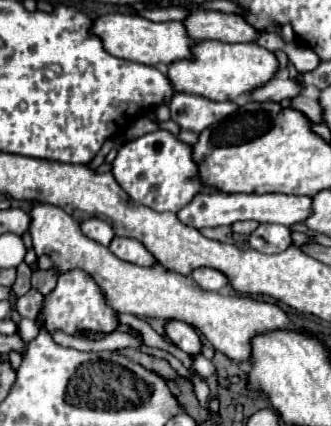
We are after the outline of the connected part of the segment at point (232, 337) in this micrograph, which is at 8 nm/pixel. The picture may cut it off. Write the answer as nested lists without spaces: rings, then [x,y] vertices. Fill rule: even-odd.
[[[35,203],[33,211],[29,213],[31,215],[31,239],[33,239],[33,249],[35,253],[41,257],[41,255],[47,255],[51,261],[53,261],[53,267],[55,271],[61,275],[61,273],[67,273],[67,271],[73,271],[73,269],[81,269],[85,271],[89,277],[95,279],[95,283],[99,285],[107,305],[111,309],[115,309],[117,313],[133,313],[137,317],[161,317],[161,319],[179,319],[195,329],[199,329],[205,339],[215,347],[215,351],[223,353],[225,357],[237,361],[237,363],[243,363],[243,361],[251,361],[253,357],[253,349],[251,349],[251,341],[253,337],[257,335],[263,335],[263,333],[273,333],[273,331],[303,331],[303,327],[295,325],[287,313],[283,309],[279,309],[277,305],[271,305],[271,303],[263,303],[263,301],[253,301],[251,297],[233,297],[233,295],[219,295],[219,293],[211,293],[211,291],[203,291],[203,289],[197,289],[193,279],[191,277],[185,277],[185,275],[179,275],[179,273],[173,273],[169,269],[165,269],[163,265],[155,265],[151,269],[147,267],[135,267],[133,263],[127,263],[127,261],[121,261],[117,259],[107,247],[87,239],[79,225],[75,223],[75,219],[71,215],[67,215],[63,209],[59,207],[53,207],[53,205],[47,205],[47,203]]]

